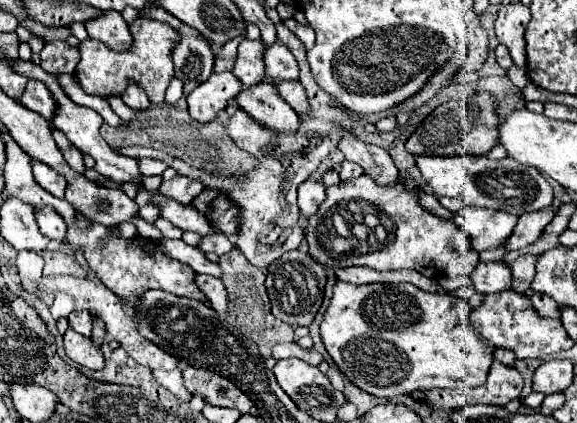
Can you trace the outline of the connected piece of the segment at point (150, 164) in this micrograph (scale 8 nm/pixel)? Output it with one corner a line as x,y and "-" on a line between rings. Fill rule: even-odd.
150,158
139,160
139,170
144,176
162,175
168,165
161,161

